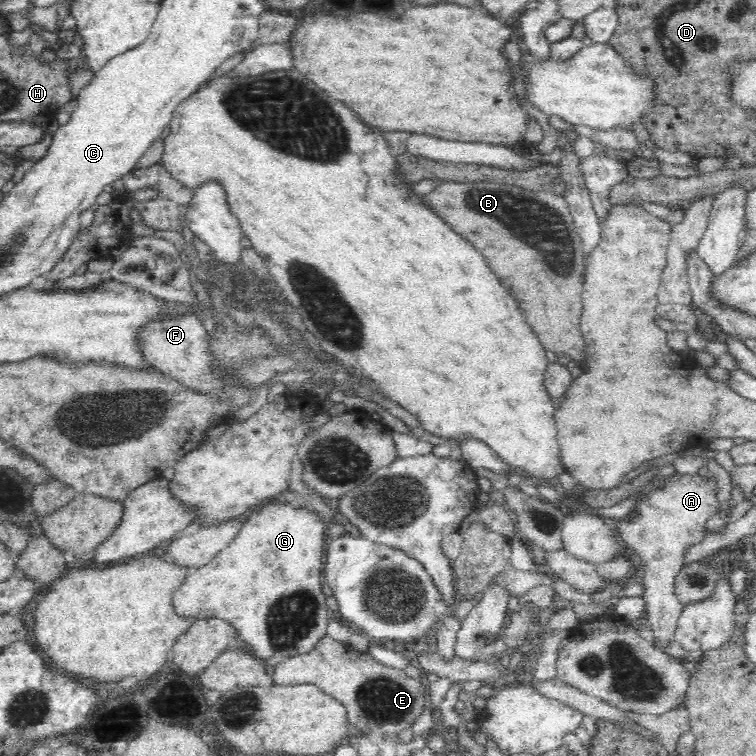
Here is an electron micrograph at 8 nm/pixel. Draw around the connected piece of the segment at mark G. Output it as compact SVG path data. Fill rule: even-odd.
M279 497L262 503L261 510L255 508L245 515L245 524L225 550L213 556L208 564L189 569L185 582L173 595L176 612L194 619L216 616L228 620L237 630L240 641L258 658L269 659L279 652L285 659L311 652L327 634L326 624L330 619L326 595L322 593L322 554L329 541L325 534L329 523L314 512L312 506L310 509L294 507Z

